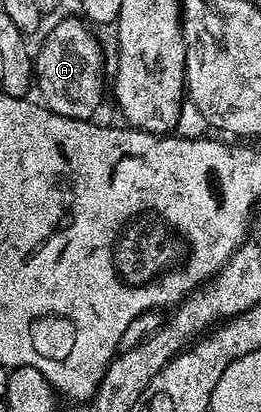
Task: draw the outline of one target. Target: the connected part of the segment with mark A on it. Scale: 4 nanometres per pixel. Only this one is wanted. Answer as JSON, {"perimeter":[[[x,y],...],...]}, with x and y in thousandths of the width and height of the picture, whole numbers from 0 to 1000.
{"perimeter":[[[299,41],[287,44],[249,44],[226,51],[176,87],[149,126],[142,129],[138,124],[130,138],[134,214],[138,221],[149,218],[165,228],[169,235],[161,235],[161,240],[172,260],[192,262],[203,274],[226,277],[234,284],[287,286],[291,291],[333,291],[360,284],[364,277],[356,274],[368,272],[372,257],[395,238],[395,126],[375,97],[349,78],[356,73],[314,46],[303,46]]]}

